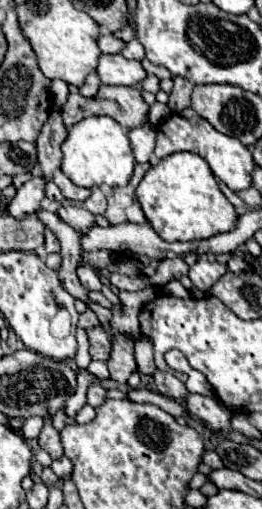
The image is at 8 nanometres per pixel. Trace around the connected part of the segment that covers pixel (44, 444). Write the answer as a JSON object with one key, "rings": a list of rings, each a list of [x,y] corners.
{"rings":[[[50,418],[44,420],[44,428],[38,436],[38,446],[42,450],[46,450],[52,458],[60,458],[64,452],[62,452],[62,444],[60,444],[60,434],[52,428],[50,424]]]}

